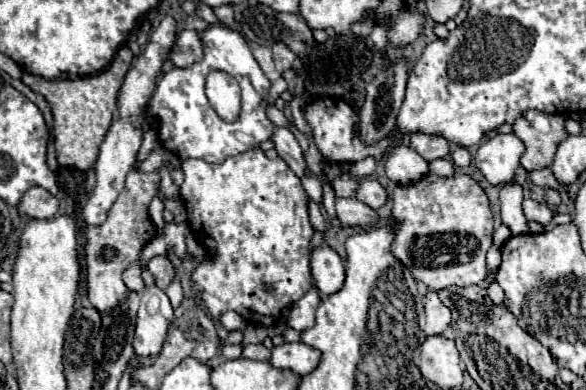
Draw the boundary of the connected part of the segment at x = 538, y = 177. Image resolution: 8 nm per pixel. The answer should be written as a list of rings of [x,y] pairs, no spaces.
[[[551,168],[535,170],[535,172],[529,174],[529,178],[531,178],[533,184],[537,184],[537,186],[541,186],[541,188],[555,188],[555,190],[559,188],[559,182],[557,182],[557,178],[553,176]]]

